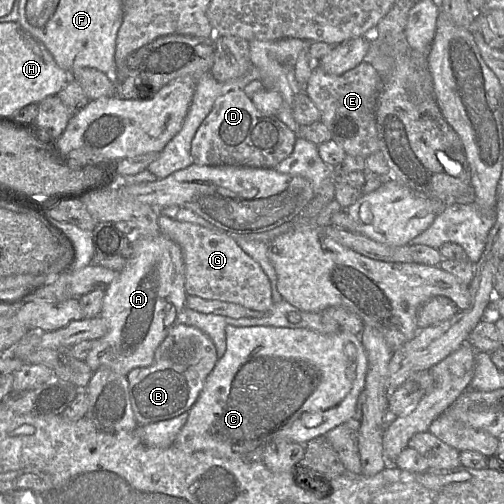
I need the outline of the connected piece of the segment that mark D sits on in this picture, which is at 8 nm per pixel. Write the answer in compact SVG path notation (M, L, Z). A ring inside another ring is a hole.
M232 90L216 100L211 112L199 126L192 140L191 156L197 165L274 168L291 155L297 138L297 135L278 116L266 116L259 111L244 90Z

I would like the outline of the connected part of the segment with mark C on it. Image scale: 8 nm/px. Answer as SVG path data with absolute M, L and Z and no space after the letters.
M230 325L225 328L225 335L226 352L208 375L172 445L190 452L202 451L260 461L263 450L271 442L306 444L354 417L368 371L366 351L358 335L345 330L321 334L298 328Z

